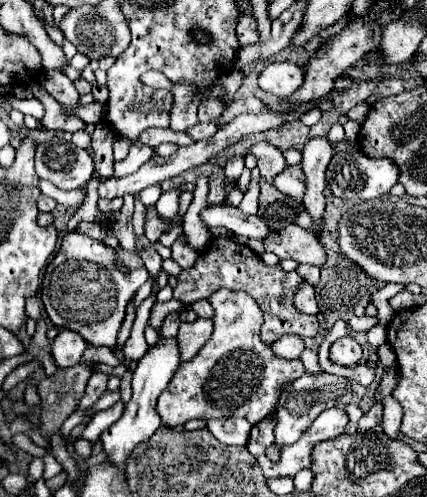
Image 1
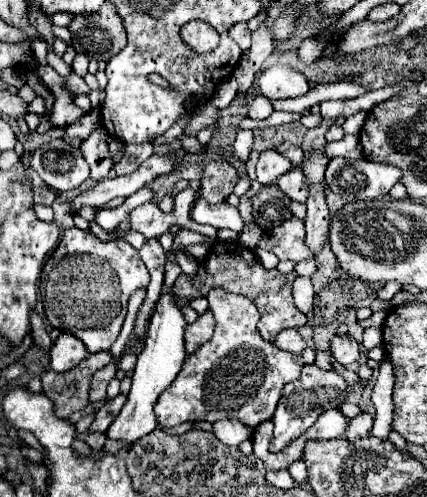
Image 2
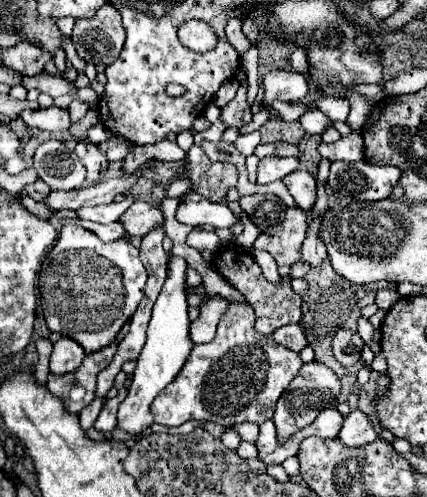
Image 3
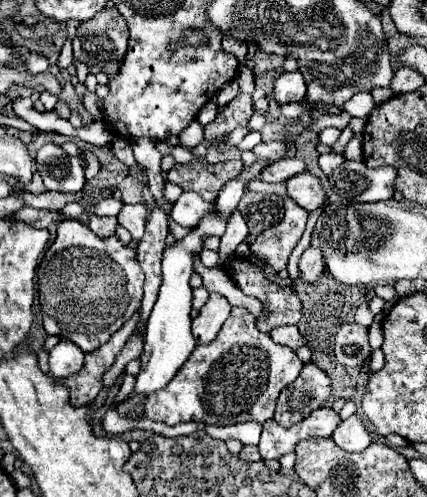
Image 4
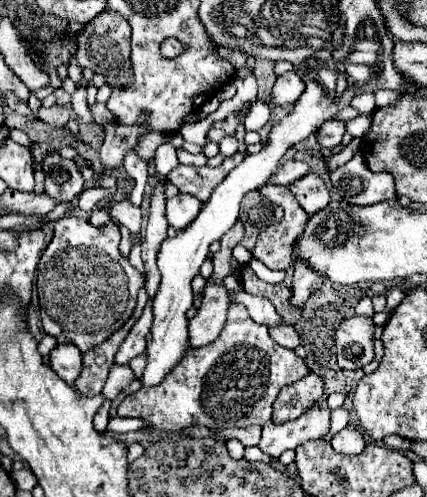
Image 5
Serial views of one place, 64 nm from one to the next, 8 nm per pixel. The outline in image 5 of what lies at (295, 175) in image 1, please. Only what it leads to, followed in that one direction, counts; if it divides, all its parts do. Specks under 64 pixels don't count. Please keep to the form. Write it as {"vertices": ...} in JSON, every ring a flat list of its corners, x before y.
{"vertices":[[308,174,300,180,296,180,296,186,290,186,290,190,294,192,298,204,310,216,320,212,322,208,326,208,330,204,330,192,328,192,324,180,316,174]]}

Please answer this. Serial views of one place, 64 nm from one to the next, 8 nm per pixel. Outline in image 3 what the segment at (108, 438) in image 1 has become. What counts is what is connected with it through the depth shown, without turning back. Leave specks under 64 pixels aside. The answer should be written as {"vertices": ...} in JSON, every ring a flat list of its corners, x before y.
{"vertices":[[170,254,168,258,168,278,162,286,162,292,154,304,152,318,148,324,148,340,136,360,136,370,132,376,132,386,128,390,128,396,118,408,118,428,140,434,148,430,148,426,154,422,150,414,150,404,158,396,160,390,164,390,176,374,182,370,186,358,190,356,194,344,190,338,190,318,188,318,188,286,186,286,186,260,182,256]]}

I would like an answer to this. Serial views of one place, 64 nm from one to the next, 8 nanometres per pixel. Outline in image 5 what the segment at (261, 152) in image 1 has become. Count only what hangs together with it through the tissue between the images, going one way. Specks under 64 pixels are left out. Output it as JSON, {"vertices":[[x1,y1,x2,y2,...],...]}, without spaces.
{"vertices":[[288,160,286,164,278,166,278,170,272,174,270,182,288,186,288,184,294,184,296,180,304,178,308,172,310,172,310,166,304,160]]}

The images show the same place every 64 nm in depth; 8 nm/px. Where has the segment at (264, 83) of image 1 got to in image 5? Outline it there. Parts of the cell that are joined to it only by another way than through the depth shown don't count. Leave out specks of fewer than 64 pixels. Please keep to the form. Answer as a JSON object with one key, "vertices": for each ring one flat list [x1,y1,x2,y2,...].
{"vertices":[[290,70,276,78,270,92,270,102,276,106,290,106,300,98,302,92,304,92,302,78,294,70]]}

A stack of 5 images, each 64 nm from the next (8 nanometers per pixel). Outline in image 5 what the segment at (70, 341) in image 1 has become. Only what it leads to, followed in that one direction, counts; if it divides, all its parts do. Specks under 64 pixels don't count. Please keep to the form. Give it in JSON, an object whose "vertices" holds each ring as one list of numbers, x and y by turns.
{"vertices":[[66,342,66,344,58,344,52,354,50,354,50,366,52,370,66,382,66,384,74,384,76,378,80,376,80,366,82,366,82,354,80,350]]}

